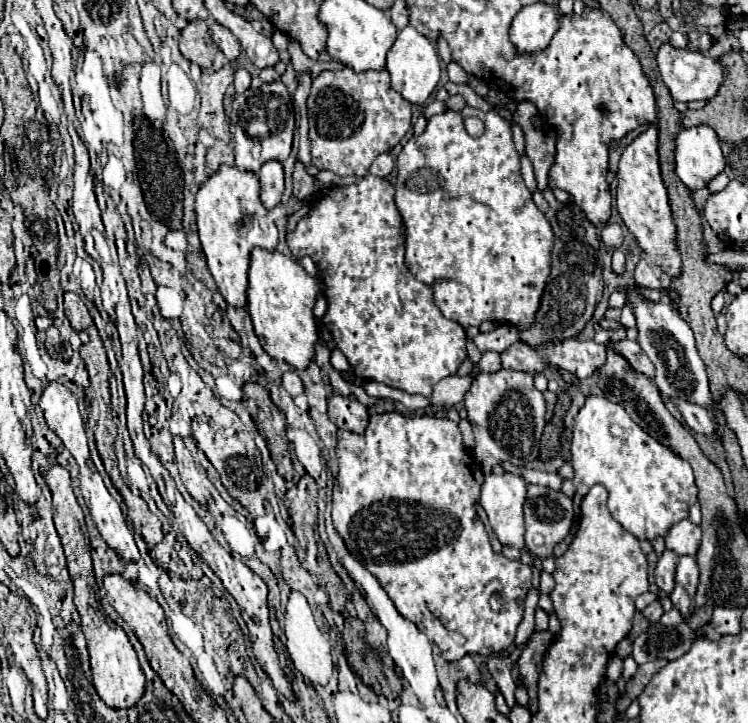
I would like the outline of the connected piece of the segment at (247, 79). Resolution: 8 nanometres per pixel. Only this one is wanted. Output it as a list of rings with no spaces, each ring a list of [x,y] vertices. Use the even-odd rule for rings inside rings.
[[[238,68],[234,72],[234,86],[236,86],[236,94],[242,94],[250,88],[250,82],[252,82],[252,74],[246,70],[246,68]]]

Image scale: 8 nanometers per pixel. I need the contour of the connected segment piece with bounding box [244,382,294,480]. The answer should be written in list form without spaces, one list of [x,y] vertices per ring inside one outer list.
[[[246,382],[244,384],[244,404],[246,404],[246,410],[250,412],[260,436],[266,440],[268,444],[268,450],[270,450],[270,456],[272,460],[276,462],[278,466],[278,474],[284,478],[284,480],[292,480],[292,474],[294,474],[294,468],[292,460],[290,460],[290,448],[288,448],[288,438],[286,438],[286,418],[284,414],[276,408],[276,404],[270,400],[270,394],[264,386],[256,384],[252,386],[252,382]]]

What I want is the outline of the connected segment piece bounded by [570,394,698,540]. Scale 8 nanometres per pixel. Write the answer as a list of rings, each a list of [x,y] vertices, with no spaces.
[[[590,394],[586,398],[586,404],[580,408],[576,416],[570,450],[574,468],[572,482],[576,486],[576,494],[584,496],[594,484],[602,484],[610,496],[608,510],[612,518],[618,520],[638,540],[664,538],[664,534],[668,534],[668,526],[674,526],[676,522],[688,518],[690,504],[698,502],[698,488],[694,484],[690,464],[684,458],[680,458],[674,450],[668,450],[668,446],[660,444],[656,438],[644,432],[620,404],[610,402],[606,396]]]

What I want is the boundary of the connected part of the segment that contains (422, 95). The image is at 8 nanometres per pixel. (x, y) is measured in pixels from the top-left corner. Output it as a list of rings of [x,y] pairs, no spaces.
[[[406,26],[398,32],[398,38],[388,52],[386,70],[392,76],[392,88],[398,94],[402,94],[402,98],[406,98],[410,104],[424,104],[428,96],[432,96],[440,80],[440,62],[434,44],[426,40],[422,34],[418,34],[412,26]]]

